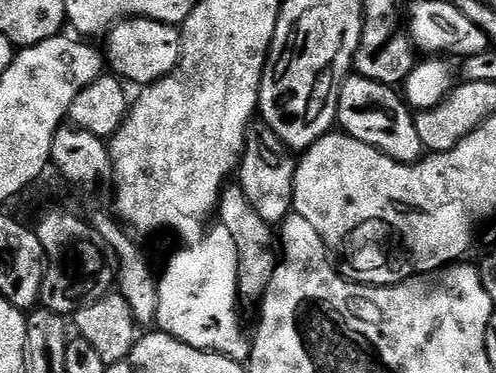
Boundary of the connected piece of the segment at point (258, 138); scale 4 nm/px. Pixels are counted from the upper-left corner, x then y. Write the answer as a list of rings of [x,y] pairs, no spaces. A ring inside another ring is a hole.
[[[265,125],[256,126],[247,132],[247,147],[237,168],[237,186],[249,197],[249,205],[261,213],[266,223],[282,224],[293,208],[293,181],[295,180],[296,156],[283,144],[281,137]]]

